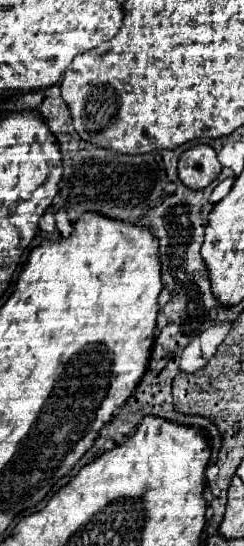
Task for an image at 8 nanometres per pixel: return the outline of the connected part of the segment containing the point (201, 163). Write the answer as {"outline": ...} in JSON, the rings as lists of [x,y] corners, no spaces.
{"outline":[[[197,144],[179,158],[179,178],[185,186],[195,190],[209,186],[219,176],[221,168],[215,150],[207,144]]]}

